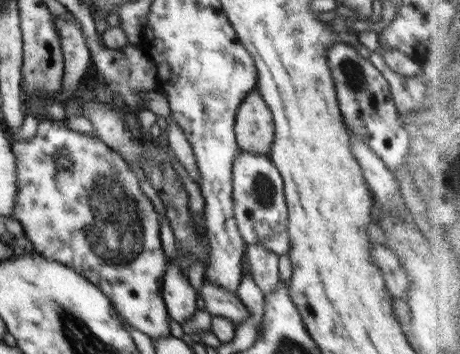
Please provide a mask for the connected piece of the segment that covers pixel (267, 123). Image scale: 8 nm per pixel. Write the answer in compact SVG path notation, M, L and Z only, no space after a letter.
M256 88L249 91L239 105L234 133L239 150L270 156L271 143L275 139L275 122Z

